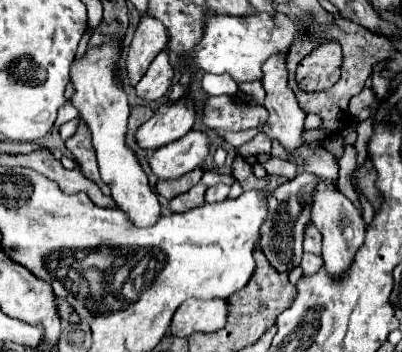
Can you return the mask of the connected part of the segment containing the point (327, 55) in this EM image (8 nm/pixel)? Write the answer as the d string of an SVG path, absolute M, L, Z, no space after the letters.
M324 43L306 55L296 71L296 81L304 91L322 91L340 79L342 51L338 43Z

